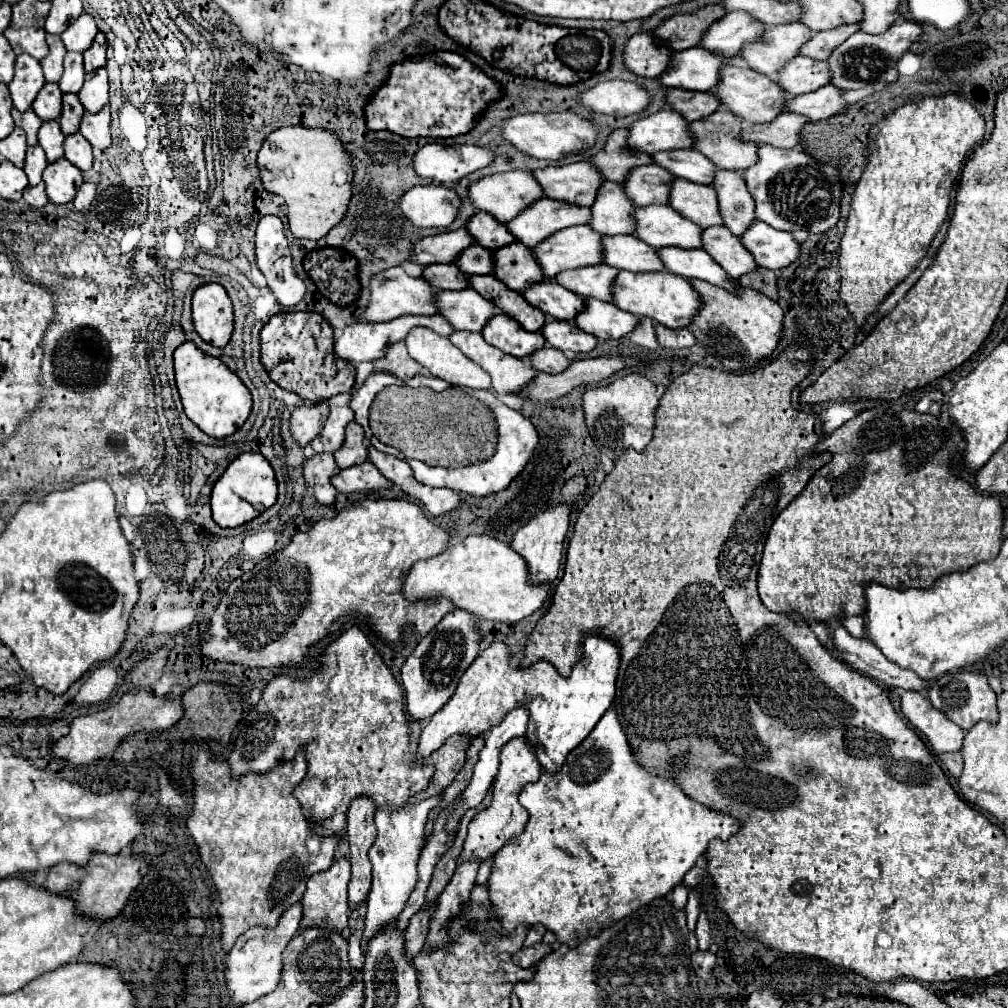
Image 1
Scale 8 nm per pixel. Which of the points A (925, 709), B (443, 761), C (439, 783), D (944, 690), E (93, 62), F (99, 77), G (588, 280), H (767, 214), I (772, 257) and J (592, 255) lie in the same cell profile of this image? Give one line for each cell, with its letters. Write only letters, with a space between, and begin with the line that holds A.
A
B C
D
E
F
G
H
I
J

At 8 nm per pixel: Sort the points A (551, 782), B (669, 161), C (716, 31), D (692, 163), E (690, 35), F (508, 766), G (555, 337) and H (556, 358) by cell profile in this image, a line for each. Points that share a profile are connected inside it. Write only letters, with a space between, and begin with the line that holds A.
A
B D
C
E
F
G
H

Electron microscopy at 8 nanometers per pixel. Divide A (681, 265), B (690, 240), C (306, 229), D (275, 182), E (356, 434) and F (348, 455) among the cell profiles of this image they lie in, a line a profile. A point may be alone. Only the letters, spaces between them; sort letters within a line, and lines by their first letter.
A
B
C D
E F

